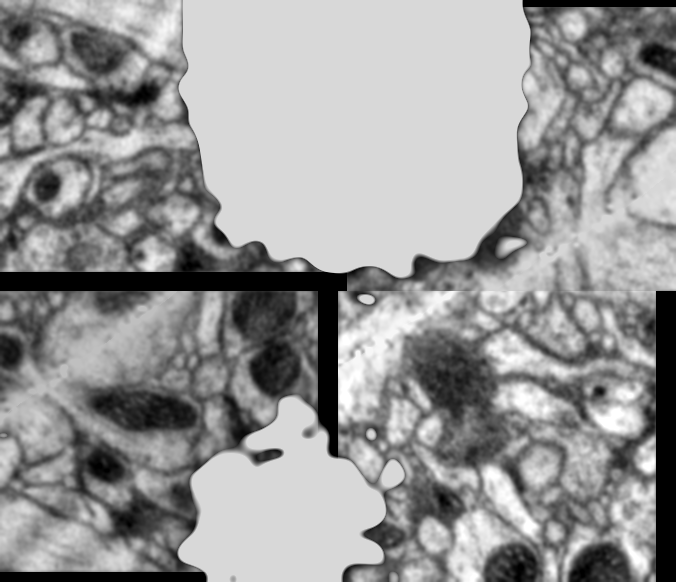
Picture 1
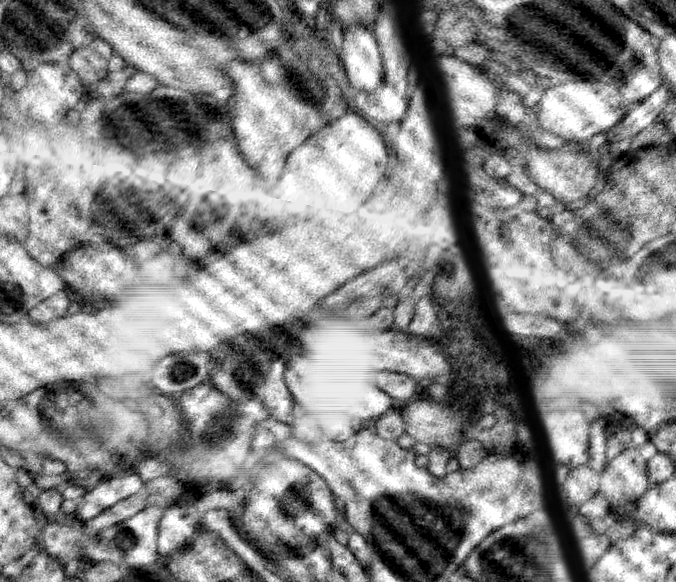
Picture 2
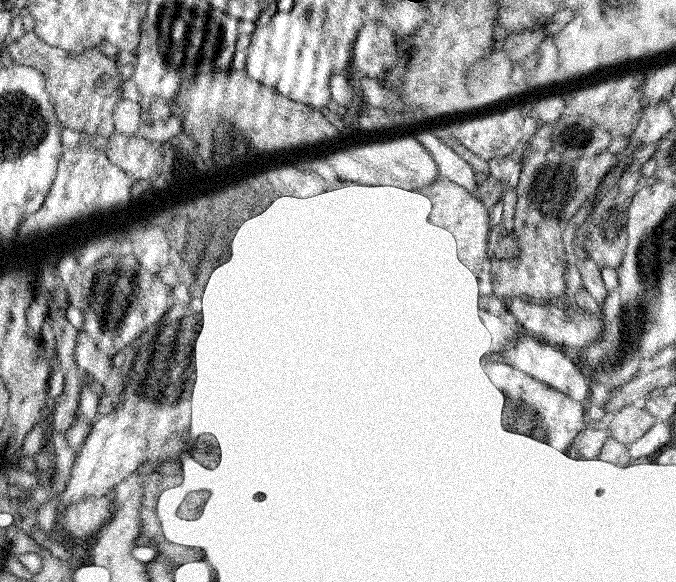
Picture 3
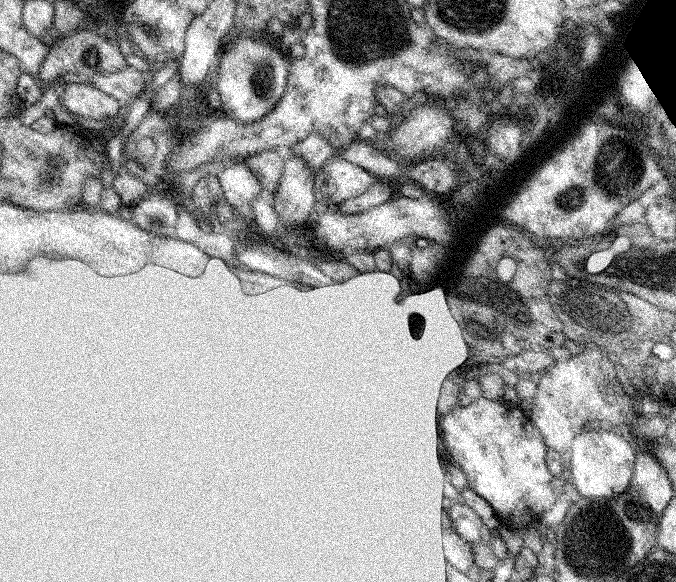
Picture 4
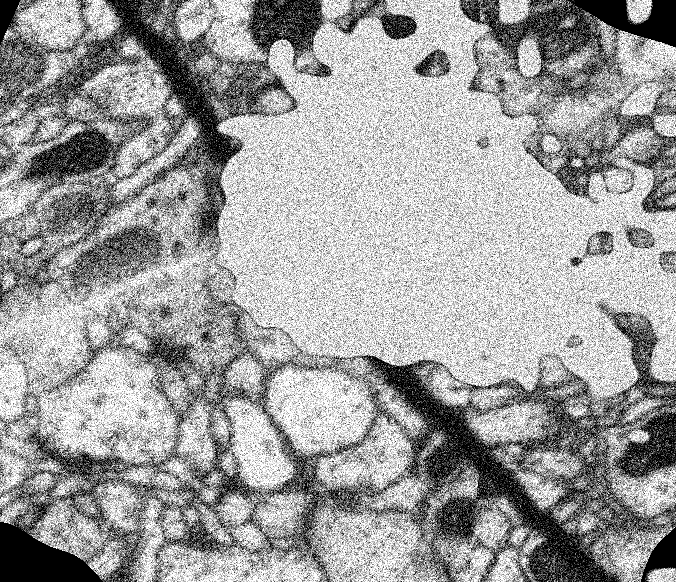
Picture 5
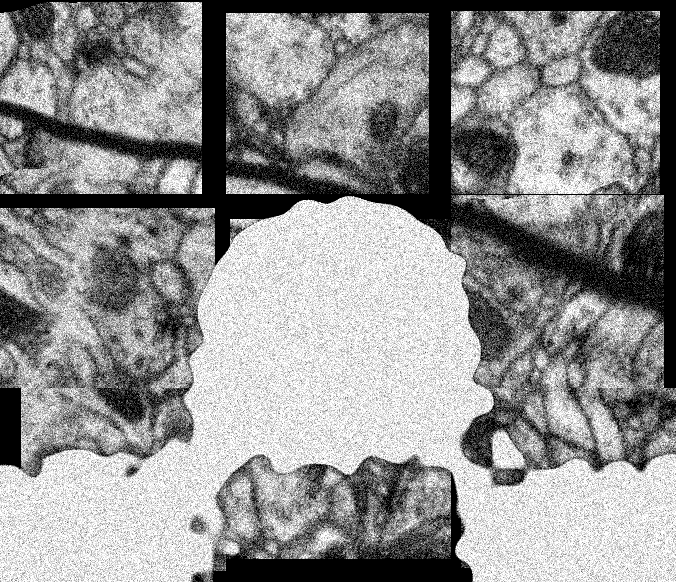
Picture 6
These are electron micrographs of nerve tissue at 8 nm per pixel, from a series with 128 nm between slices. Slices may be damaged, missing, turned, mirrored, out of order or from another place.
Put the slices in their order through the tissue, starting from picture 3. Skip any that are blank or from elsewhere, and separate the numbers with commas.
3, 6, 5, 1, 4, 2

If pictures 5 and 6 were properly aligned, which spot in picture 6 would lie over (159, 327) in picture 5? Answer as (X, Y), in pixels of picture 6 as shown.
(131, 223)

